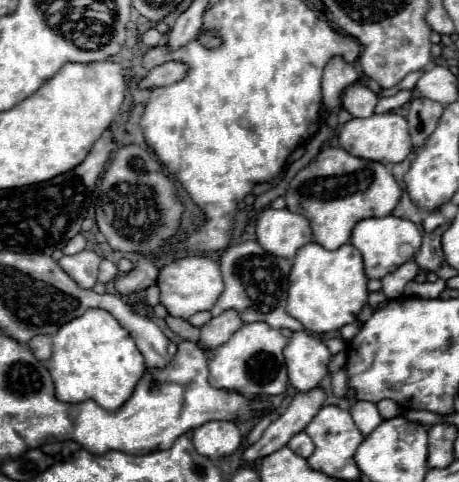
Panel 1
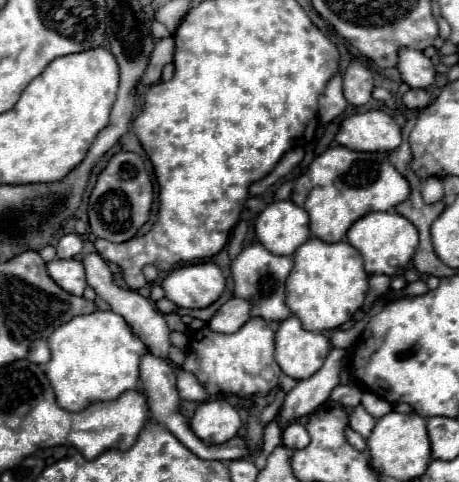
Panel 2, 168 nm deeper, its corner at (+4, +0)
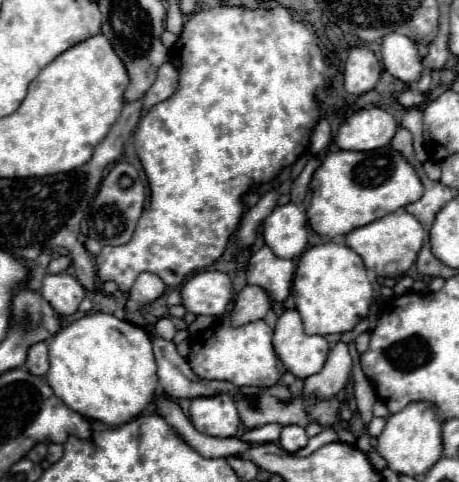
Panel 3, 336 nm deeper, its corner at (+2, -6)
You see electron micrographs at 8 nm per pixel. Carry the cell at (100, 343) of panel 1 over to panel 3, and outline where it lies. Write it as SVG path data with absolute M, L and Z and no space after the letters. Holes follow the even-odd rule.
M94 312L64 326L48 344L50 370L46 374L54 394L74 412L120 426L136 418L158 388L150 336L136 324L112 314Z

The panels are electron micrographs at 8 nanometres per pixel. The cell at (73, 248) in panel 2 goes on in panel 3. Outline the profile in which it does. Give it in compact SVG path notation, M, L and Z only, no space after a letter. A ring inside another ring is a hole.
M58 256L58 258L54 258L52 262L50 262L50 266L48 266L48 270L52 272L52 274L58 274L58 272L66 272L66 268L72 264L72 258L70 256Z

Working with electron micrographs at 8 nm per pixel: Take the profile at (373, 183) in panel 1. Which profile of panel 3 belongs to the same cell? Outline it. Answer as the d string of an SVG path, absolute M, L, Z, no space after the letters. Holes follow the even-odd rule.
M392 146L372 152L336 150L324 158L312 176L306 216L316 234L336 238L420 200L420 194L422 184L416 172L408 166L408 162L404 162L404 158L400 158L400 152L392 150Z

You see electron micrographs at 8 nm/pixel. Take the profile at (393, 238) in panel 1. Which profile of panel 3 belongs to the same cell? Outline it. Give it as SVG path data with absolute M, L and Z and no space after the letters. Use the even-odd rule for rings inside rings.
M398 210L392 214L386 214L384 218L378 218L376 222L370 222L368 226L352 230L352 234L346 234L346 246L356 250L360 258L364 260L364 266L378 276L390 276L400 278L406 274L406 270L416 262L416 256L424 242L424 230L412 214Z

